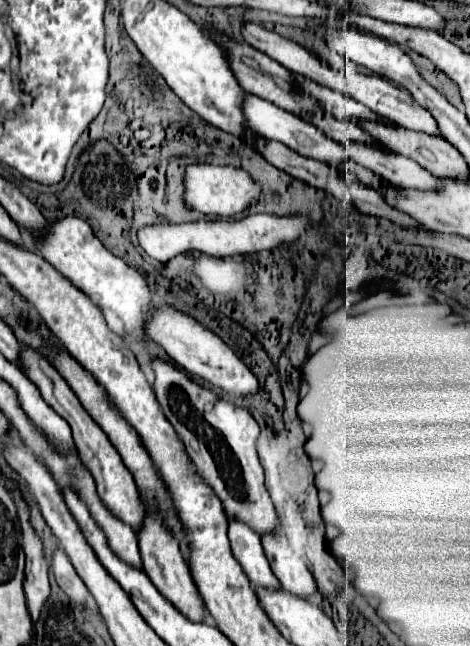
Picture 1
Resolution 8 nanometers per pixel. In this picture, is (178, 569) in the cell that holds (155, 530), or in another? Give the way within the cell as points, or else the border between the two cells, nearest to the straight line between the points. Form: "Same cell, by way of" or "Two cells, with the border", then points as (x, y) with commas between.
Same cell, by way of (159, 544)

